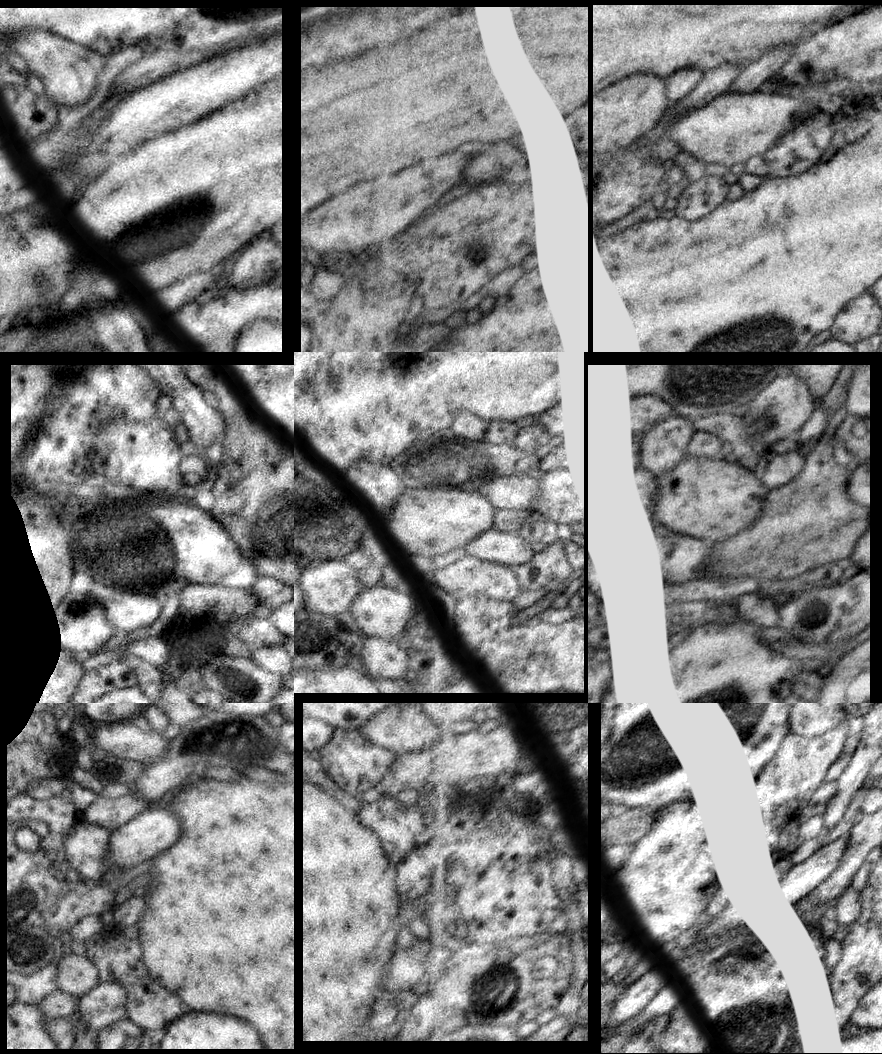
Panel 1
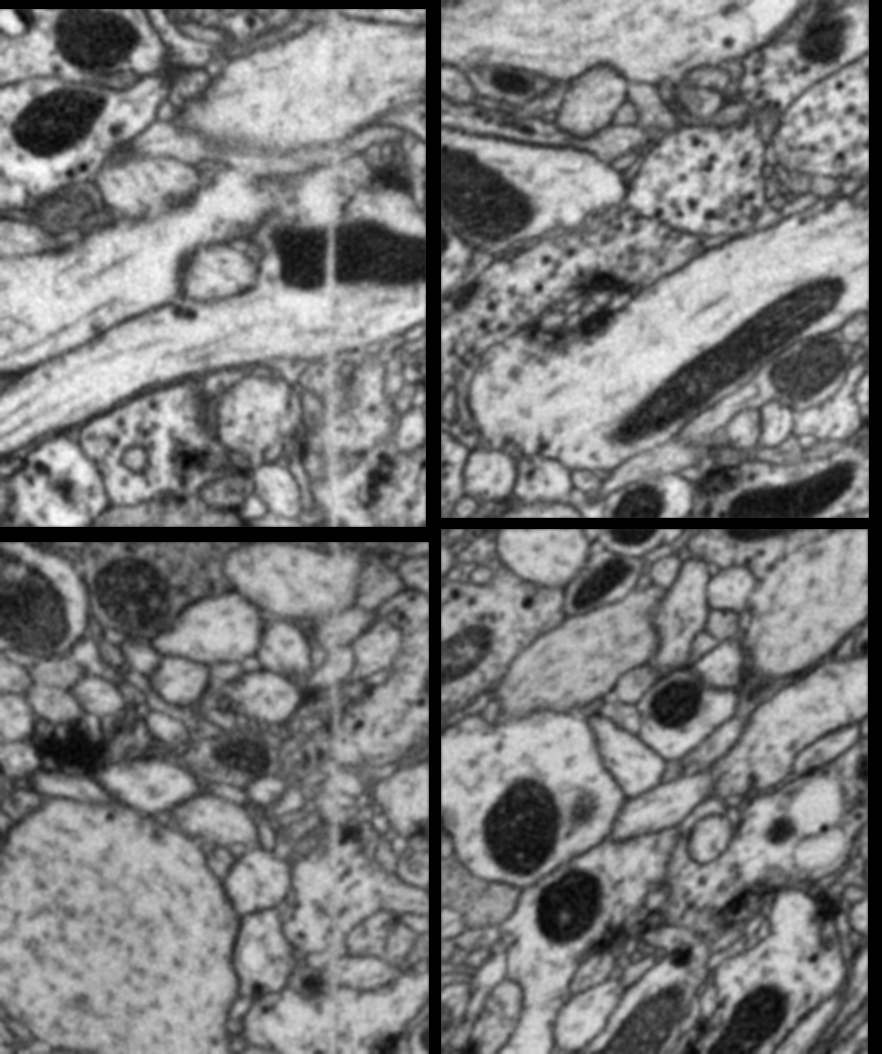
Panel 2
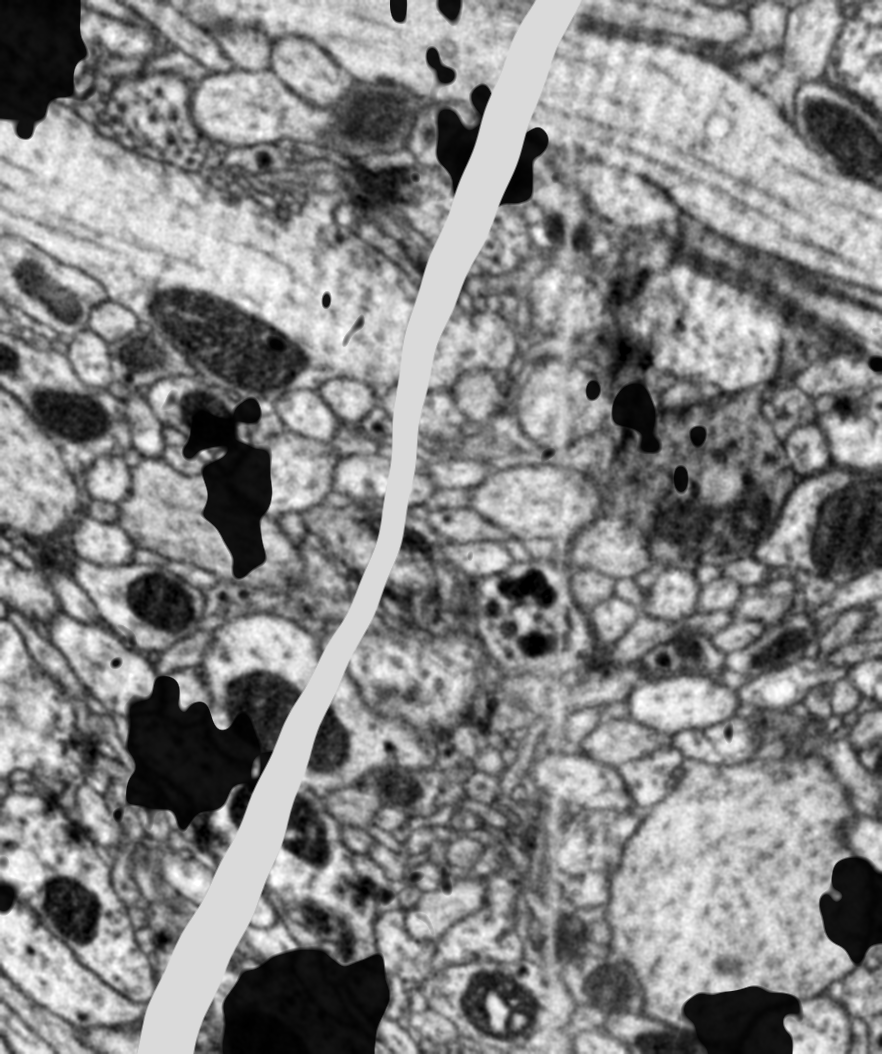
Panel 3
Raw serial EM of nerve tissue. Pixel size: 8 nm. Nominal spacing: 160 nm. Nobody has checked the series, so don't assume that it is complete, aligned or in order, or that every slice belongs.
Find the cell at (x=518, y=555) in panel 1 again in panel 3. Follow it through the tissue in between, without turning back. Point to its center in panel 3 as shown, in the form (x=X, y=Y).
(x=461, y=526)

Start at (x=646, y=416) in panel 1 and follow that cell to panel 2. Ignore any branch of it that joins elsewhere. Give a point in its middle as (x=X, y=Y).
(x=490, y=475)

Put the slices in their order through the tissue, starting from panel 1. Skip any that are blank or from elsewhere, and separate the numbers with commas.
1, 3, 2

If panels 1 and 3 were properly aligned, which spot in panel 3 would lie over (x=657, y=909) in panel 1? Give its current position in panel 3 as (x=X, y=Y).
(x=296, y=885)

